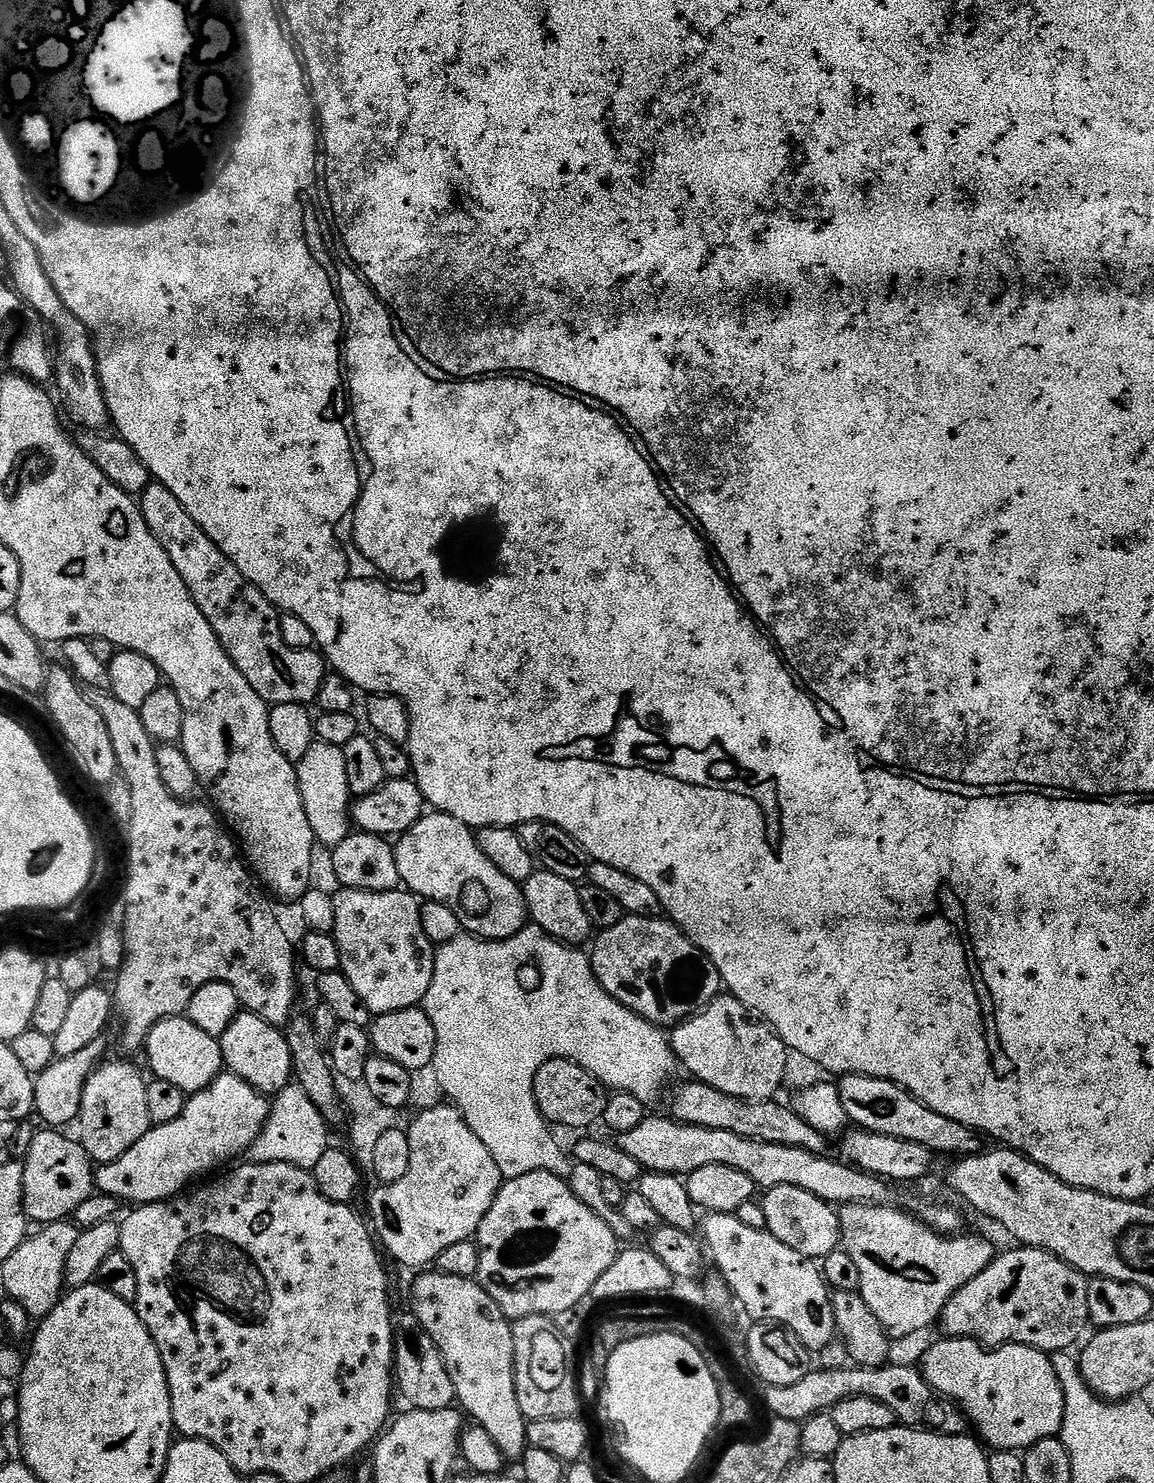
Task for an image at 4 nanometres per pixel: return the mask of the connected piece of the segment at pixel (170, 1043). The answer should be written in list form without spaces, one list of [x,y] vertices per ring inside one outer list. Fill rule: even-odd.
[[[173,1018],[158,1022],[150,1030],[146,1041],[147,1048],[148,1064],[152,1067],[151,1075],[162,1082],[171,1082],[172,1085],[178,1086],[178,1090],[182,1090],[185,1094],[200,1092],[206,1086],[213,1084],[216,1077],[225,1071],[219,1039],[198,1030],[198,1026],[194,1026],[194,1022],[190,1022],[186,1018]]]

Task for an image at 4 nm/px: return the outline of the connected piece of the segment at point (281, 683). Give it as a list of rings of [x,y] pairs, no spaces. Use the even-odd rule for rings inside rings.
[[[155,482],[138,497],[140,513],[146,518],[146,526],[158,538],[162,550],[170,554],[174,570],[182,574],[186,590],[194,598],[198,610],[210,622],[214,634],[222,642],[226,654],[238,666],[238,670],[254,686],[254,690],[264,703],[311,705],[319,697],[320,687],[326,675],[326,661],[319,651],[308,649],[291,649],[280,637],[279,622],[281,613],[255,586],[248,581],[218,550],[218,546],[182,510],[182,502],[166,490],[166,486]]]

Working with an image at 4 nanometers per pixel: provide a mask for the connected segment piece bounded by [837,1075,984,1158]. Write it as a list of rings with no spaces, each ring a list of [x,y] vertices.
[[[846,1075],[839,1079],[837,1088],[842,1098],[844,1113],[855,1127],[863,1131],[916,1141],[926,1145],[936,1154],[942,1152],[963,1158],[979,1155],[983,1151],[984,1140],[976,1129],[962,1126],[953,1119],[943,1118],[896,1083],[864,1075]]]

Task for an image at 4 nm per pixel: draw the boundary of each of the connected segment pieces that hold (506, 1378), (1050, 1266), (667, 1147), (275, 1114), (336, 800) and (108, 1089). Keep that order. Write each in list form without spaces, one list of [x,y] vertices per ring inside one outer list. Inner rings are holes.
[[[424,1270],[412,1284],[412,1304],[410,1310],[426,1326],[426,1334],[434,1338],[436,1348],[442,1354],[444,1365],[448,1368],[454,1382],[456,1399],[465,1413],[473,1416],[475,1423],[498,1445],[505,1461],[519,1461],[524,1449],[528,1447],[528,1424],[518,1406],[516,1393],[516,1363],[514,1362],[514,1338],[512,1324],[504,1311],[486,1294],[486,1290],[475,1279],[467,1280],[435,1270]]]
[[[1016,1246],[1013,1252],[1001,1251],[978,1278],[966,1282],[962,1290],[953,1294],[944,1307],[942,1325],[949,1337],[977,1340],[985,1346],[1021,1344],[1049,1354],[1062,1352],[1071,1349],[1071,1344],[1083,1334],[1084,1327],[1089,1327],[1088,1282],[1089,1277],[1083,1272],[1041,1248]]]
[[[645,1115],[644,1121],[640,1125],[619,1137],[620,1148],[626,1150],[626,1154],[630,1154],[630,1158],[634,1158],[634,1162],[638,1162],[641,1169],[649,1172],[669,1172],[672,1176],[687,1178],[691,1172],[698,1170],[698,1166],[734,1166],[734,1170],[742,1170],[742,1174],[750,1177],[760,1190],[767,1190],[774,1186],[798,1186],[798,1190],[806,1190],[833,1206],[845,1204],[880,1206],[887,1201],[884,1199],[888,1196],[889,1185],[885,1181],[881,1180],[879,1176],[863,1172],[861,1168],[852,1167],[843,1159],[840,1159],[841,1161],[831,1160],[831,1155],[810,1154],[810,1150],[802,1150],[794,1146],[774,1146],[754,1142],[750,1138],[742,1138],[730,1130],[710,1130],[693,1124],[681,1124],[679,1120],[664,1116]]]
[[[289,1082],[282,1091],[275,1093],[271,1101],[268,1121],[250,1149],[251,1163],[293,1164],[311,1170],[314,1166],[318,1166],[322,1154],[326,1154],[326,1150],[330,1147],[328,1131],[330,1131],[328,1121],[324,1119],[318,1106],[310,1102],[306,1090],[302,1090],[295,1082]]]
[[[319,742],[306,750],[306,758],[296,765],[296,777],[300,783],[302,806],[306,806],[306,818],[310,818],[310,830],[314,830],[317,845],[335,846],[350,835],[350,797],[352,791],[346,778],[344,750]]]
[[[120,1060],[108,1063],[101,1063],[86,1082],[78,1117],[78,1139],[97,1165],[122,1158],[122,1154],[126,1154],[126,1150],[130,1150],[130,1146],[137,1144],[153,1127],[150,1109],[146,1106],[146,1076],[132,1064],[123,1064]]]

